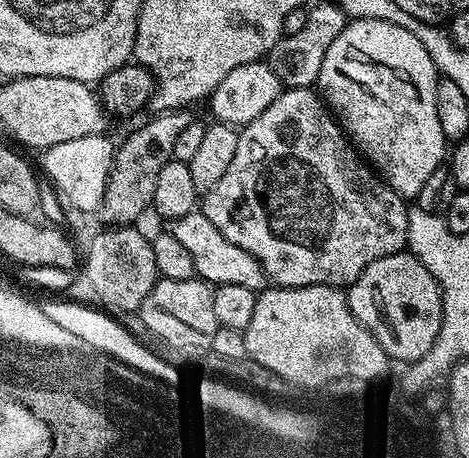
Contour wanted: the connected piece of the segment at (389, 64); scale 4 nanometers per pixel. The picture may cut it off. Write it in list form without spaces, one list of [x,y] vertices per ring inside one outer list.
[[[349,20],[339,34],[339,38],[335,38],[335,42],[331,42],[331,47],[327,49],[327,54],[323,58],[323,66],[319,70],[316,87],[319,89],[329,111],[333,113],[337,123],[341,125],[345,135],[349,137],[362,157],[371,162],[381,179],[406,198],[416,198],[419,190],[423,190],[423,185],[427,182],[428,176],[437,168],[442,167],[447,160],[447,141],[443,129],[439,126],[437,99],[435,98],[438,79],[437,67],[431,62],[431,54],[427,54],[425,44],[419,42],[419,38],[415,34],[411,34],[411,30],[382,20]]]

